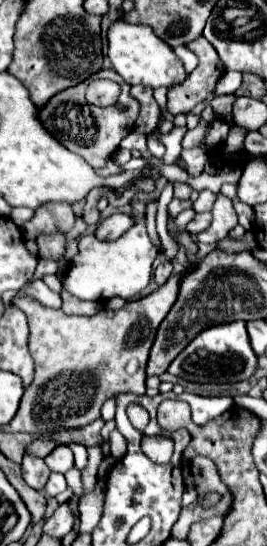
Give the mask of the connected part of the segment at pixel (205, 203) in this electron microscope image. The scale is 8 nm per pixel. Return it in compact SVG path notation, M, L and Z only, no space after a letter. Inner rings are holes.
M210 190L200 192L198 200L192 204L194 212L206 212L206 210L210 210L210 208L212 208L212 204L214 204L214 198L216 198L216 194L212 194Z

